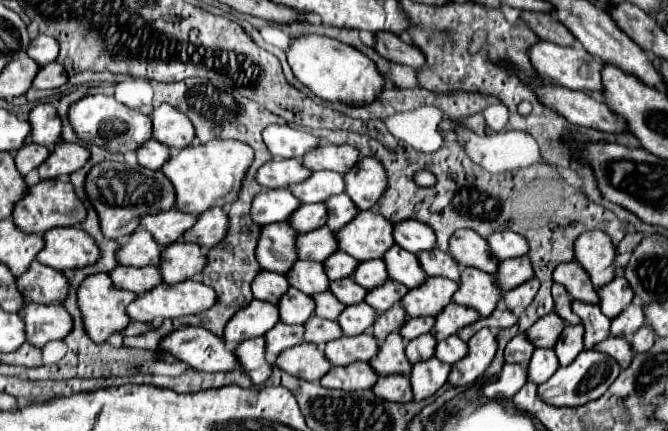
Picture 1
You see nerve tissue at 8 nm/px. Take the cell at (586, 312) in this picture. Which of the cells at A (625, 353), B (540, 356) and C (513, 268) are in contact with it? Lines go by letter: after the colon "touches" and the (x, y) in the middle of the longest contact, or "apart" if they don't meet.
A: touches (600, 341)
B: apart
C: apart

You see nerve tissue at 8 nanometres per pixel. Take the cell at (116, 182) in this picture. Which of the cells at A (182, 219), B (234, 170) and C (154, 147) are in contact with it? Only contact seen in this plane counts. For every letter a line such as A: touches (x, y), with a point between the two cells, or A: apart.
A: touches (157, 213)
B: touches (171, 186)
C: touches (150, 168)

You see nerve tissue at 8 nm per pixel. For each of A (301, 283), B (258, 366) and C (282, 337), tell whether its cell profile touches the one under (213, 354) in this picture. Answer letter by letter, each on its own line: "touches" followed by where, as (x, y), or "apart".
A: apart
B: touches (236, 357)
C: apart

